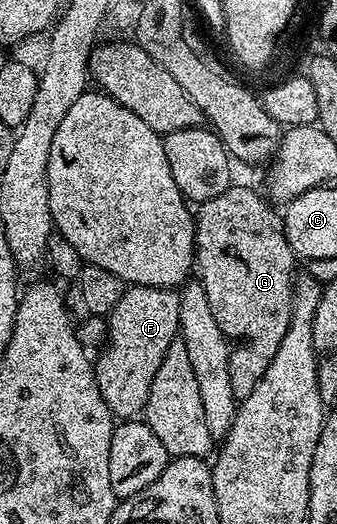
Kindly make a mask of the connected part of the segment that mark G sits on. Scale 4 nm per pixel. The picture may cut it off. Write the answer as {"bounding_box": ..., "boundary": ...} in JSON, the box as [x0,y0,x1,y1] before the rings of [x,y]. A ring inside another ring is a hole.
{"bounding_box":[194,184,295,400],"boundary":[[[233,184],[221,192],[221,196],[213,196],[213,200],[202,203],[198,207],[199,214],[197,210],[194,215],[197,274],[209,296],[213,316],[217,324],[221,324],[221,332],[233,343],[229,384],[233,384],[233,392],[239,400],[247,398],[249,392],[257,388],[257,382],[265,376],[269,364],[273,364],[291,323],[291,308],[295,301],[295,253],[283,235],[283,220],[276,207],[260,191],[259,194],[247,186]]]}

